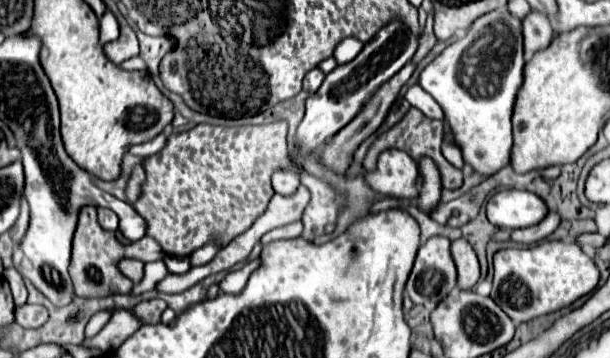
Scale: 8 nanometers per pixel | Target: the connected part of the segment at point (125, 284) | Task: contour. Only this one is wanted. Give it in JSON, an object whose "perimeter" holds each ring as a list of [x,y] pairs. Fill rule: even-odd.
{"perimeter":[[[85,206],[79,212],[79,222],[77,222],[77,230],[73,236],[73,250],[71,250],[71,264],[69,264],[69,274],[73,280],[73,290],[77,296],[109,296],[115,292],[121,294],[129,294],[133,288],[133,282],[123,276],[117,268],[121,258],[163,258],[163,250],[161,246],[145,236],[133,244],[123,246],[113,232],[107,232],[99,226],[97,222],[97,210],[93,206]]]}

